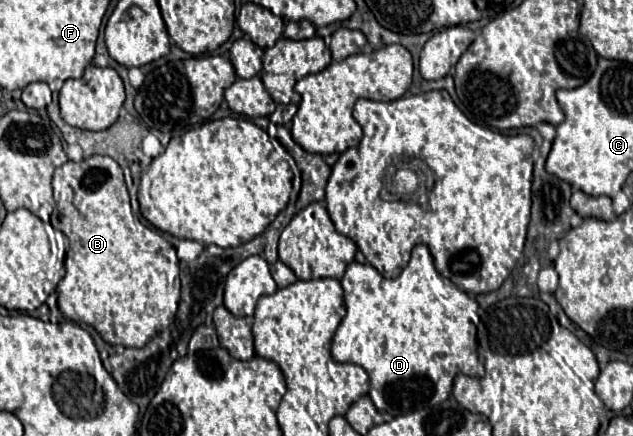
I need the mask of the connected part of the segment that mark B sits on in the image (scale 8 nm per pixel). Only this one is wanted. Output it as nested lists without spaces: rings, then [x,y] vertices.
[[[91,156],[91,158],[85,158],[81,162],[65,162],[63,166],[59,166],[53,174],[53,192],[55,192],[55,200],[57,200],[57,207],[54,209],[51,215],[51,224],[58,232],[63,233],[67,239],[65,248],[69,248],[67,252],[67,260],[65,260],[65,268],[67,268],[67,274],[65,278],[57,284],[57,296],[59,296],[59,310],[73,322],[85,322],[85,324],[91,324],[97,328],[97,332],[101,334],[101,338],[109,344],[123,344],[123,346],[131,346],[131,348],[143,348],[155,334],[159,334],[161,330],[165,330],[176,318],[178,305],[181,294],[181,281],[180,281],[180,269],[179,258],[175,254],[175,248],[157,232],[157,230],[151,230],[147,226],[143,226],[131,212],[131,204],[129,204],[129,192],[127,192],[127,186],[125,186],[125,178],[123,178],[123,170],[121,166],[109,158],[109,156]]]

